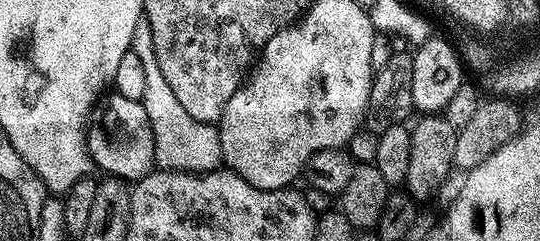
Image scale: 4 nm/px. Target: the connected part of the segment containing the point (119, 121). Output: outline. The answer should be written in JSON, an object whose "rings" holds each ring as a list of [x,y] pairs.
{"rings":[[[109,94],[93,110],[88,132],[88,153],[93,164],[105,174],[135,183],[155,168],[153,128],[143,102]]]}

